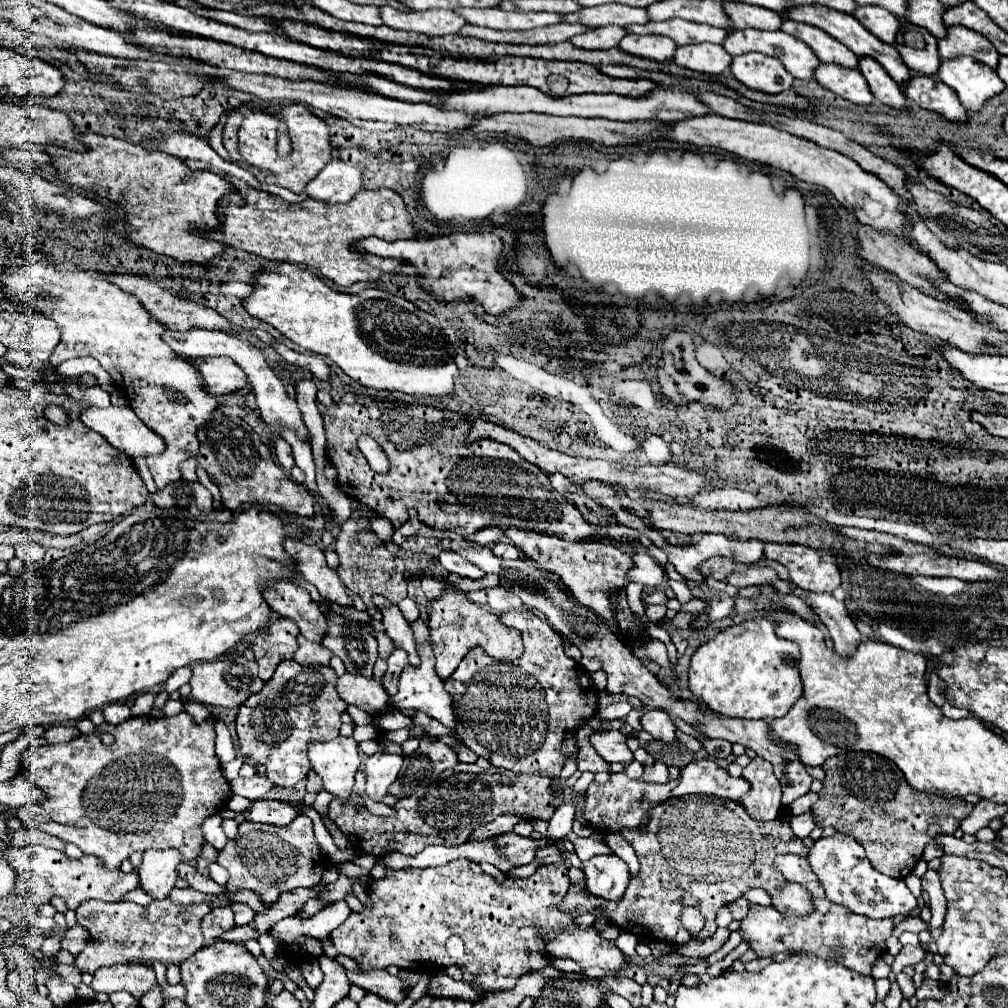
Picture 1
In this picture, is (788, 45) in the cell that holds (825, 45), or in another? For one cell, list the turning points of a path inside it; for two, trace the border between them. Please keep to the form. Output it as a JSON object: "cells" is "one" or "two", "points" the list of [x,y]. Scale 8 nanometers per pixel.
{"cells":"two","points":[[780,29],[807,44],[821,63]]}

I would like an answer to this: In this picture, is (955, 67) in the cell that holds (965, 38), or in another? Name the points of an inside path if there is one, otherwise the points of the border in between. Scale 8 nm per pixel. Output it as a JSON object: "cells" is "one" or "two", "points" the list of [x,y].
{"cells":"two","points":[[941,59],[971,56],[974,60],[995,69]]}

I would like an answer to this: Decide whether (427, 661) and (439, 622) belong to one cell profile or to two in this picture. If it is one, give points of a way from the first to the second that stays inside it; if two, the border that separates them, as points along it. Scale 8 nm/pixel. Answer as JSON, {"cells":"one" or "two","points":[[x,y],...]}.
{"cells":"two","points":[[427,621],[431,632],[431,647],[433,648],[433,653],[436,659],[435,669],[438,673],[438,676],[440,676],[440,678],[443,681]]}

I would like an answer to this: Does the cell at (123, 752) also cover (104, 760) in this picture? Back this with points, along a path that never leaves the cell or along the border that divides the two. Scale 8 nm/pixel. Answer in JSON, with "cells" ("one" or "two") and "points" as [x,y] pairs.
{"cells":"one","points":[[113,757]]}

